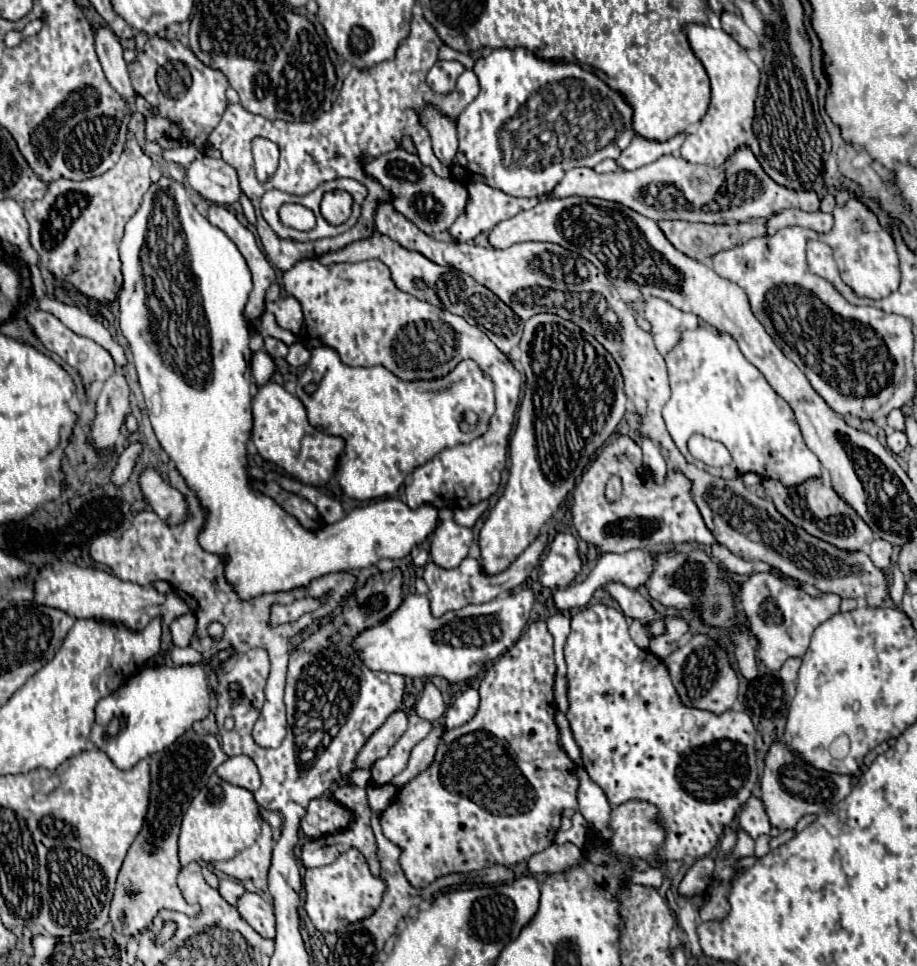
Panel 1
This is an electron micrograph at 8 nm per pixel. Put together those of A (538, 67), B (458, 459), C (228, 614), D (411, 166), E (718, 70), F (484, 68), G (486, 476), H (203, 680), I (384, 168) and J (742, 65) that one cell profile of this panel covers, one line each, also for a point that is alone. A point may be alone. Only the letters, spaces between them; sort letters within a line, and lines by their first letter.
A F
B G
C
D I
E J
H

